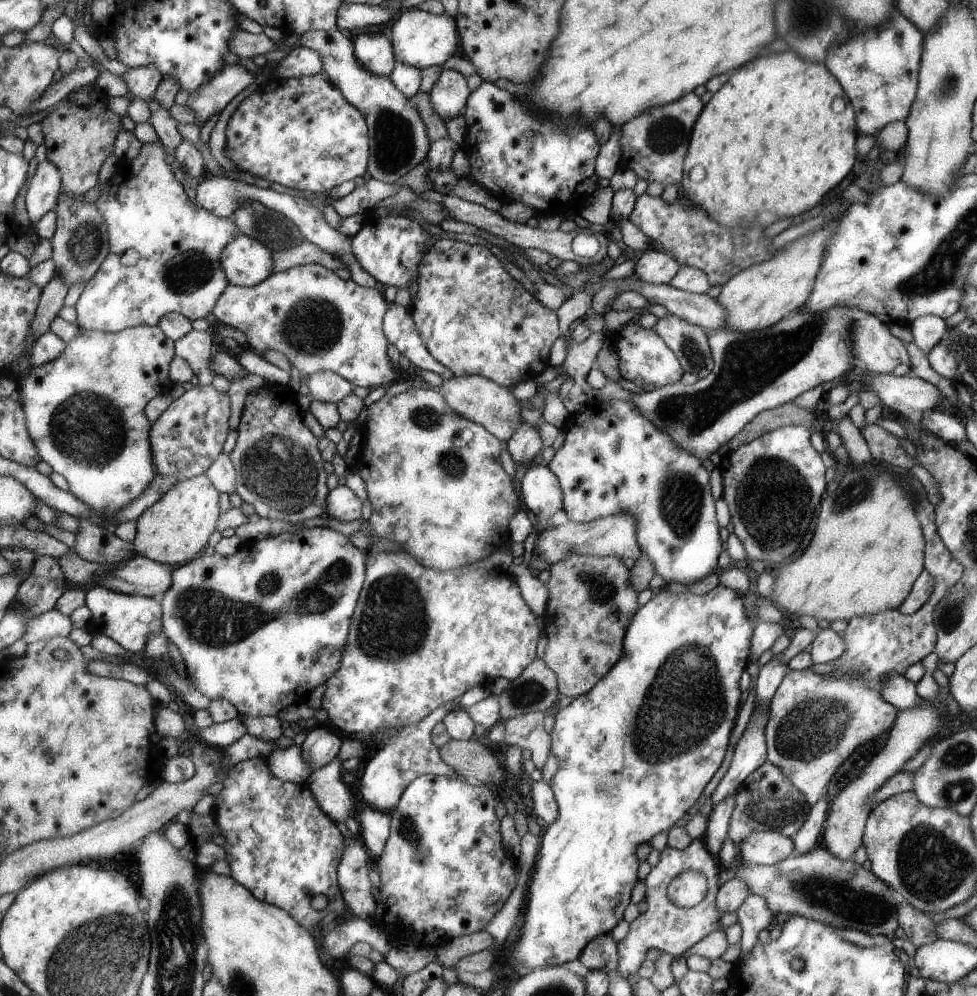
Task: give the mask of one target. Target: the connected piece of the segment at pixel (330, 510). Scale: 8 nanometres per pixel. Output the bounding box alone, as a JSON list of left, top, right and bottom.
[326,482,362,522]

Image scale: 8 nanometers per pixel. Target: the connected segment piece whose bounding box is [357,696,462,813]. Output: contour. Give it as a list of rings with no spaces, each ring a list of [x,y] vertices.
[[[456,697],[447,703],[441,704],[428,713],[420,722],[411,729],[401,733],[394,742],[388,742],[379,749],[374,750],[368,758],[363,761],[362,776],[358,781],[358,792],[368,806],[378,810],[391,813],[401,800],[406,787],[420,775],[432,773],[449,777],[460,777],[441,755],[440,748],[433,743],[432,732],[434,725],[445,717],[446,712],[459,706],[461,697]]]

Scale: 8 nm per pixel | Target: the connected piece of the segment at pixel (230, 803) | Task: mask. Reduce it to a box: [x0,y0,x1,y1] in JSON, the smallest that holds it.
[210,759,348,928]

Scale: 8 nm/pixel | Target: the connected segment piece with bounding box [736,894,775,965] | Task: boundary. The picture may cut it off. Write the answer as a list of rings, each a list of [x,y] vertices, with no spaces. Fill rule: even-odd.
[[[750,894],[736,911],[742,928],[741,953],[739,964],[742,965],[755,948],[758,934],[764,929],[771,929],[775,923],[775,915],[770,910],[767,900],[760,895]]]

